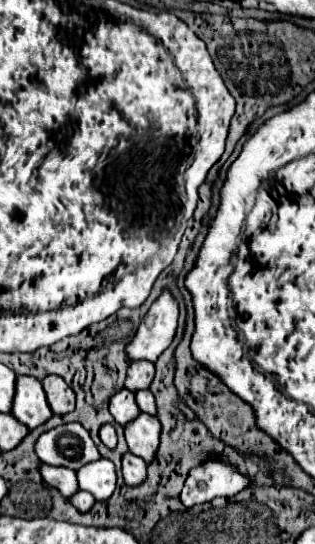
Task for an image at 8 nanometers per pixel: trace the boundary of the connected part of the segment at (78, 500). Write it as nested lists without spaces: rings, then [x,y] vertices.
[[[78,490],[74,496],[68,498],[70,504],[74,504],[80,512],[88,512],[94,504],[94,496],[90,496],[90,492],[84,492],[84,490]]]

